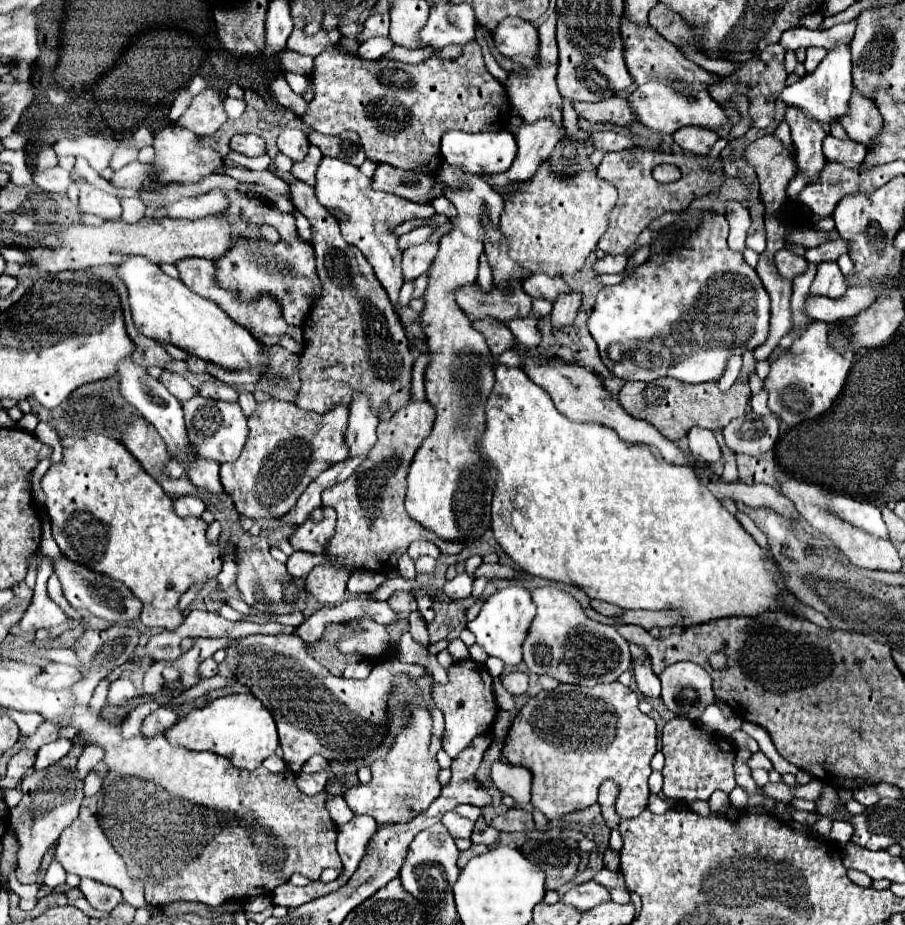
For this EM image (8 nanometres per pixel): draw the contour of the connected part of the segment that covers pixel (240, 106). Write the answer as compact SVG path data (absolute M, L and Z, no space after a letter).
M224 101L224 109L226 109L228 119L238 119L244 113L246 103L244 101Z

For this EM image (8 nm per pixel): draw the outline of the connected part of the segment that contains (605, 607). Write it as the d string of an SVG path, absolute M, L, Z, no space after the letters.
M590 599L590 605L592 605L592 609L596 609L598 613L602 613L602 615L618 615L622 609L620 607L616 607L616 605L610 605L610 603L604 603L604 601L598 601L598 599Z

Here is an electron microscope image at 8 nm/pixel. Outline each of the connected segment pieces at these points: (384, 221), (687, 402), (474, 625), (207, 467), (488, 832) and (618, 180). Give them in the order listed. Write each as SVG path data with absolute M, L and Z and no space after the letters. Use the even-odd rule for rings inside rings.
M322 157L320 165L316 169L316 197L324 207L336 207L348 215L346 221L340 221L340 229L344 239L350 245L356 245L364 257L374 267L374 273L382 287L388 291L388 297L396 311L398 307L398 293L402 287L402 273L400 273L400 261L402 253L398 249L398 239L390 233L396 225L408 221L408 219L422 219L422 217L434 217L434 207L430 203L412 203L408 199L400 199L398 195L386 193L386 191L374 191L370 187L372 179L364 177L358 167L348 165L346 161L334 159L334 157Z
M664 377L660 381L652 381L652 383L626 381L624 387L618 393L620 405L630 415L648 421L650 425L654 425L670 441L678 441L678 439L686 437L686 433L694 425L704 427L704 429L712 429L712 431L720 429L720 427L726 427L732 419L744 415L748 399L750 399L750 387L744 381L736 381L730 387L730 391L720 393L718 383L690 385L690 383L674 381L670 377Z
M512 585L512 587L496 591L484 603L480 615L468 623L468 629L476 635L476 643L490 657L502 659L506 667L516 667L522 661L522 643L528 635L534 615L536 615L536 605L534 605L530 593L520 585Z
M198 457L196 469L192 469L192 473L188 473L188 479L190 479L196 487L202 487L202 489L206 489L206 491L212 493L212 495L222 497L222 495L224 495L224 489L222 489L220 477L218 477L218 469L220 469L218 463L214 463L214 461L202 461L202 459Z
M486 827L484 831L474 831L470 839L472 839L472 843L484 843L490 847L498 839L498 831L494 827Z
M624 149L618 153L606 153L600 167L598 167L598 175L604 181L610 181L616 191L618 191L618 201L614 211L610 213L610 227L608 231L602 235L602 239L598 241L598 249L602 249L606 255L618 255L618 253L626 253L626 249L636 241L636 237L646 229L646 225L662 213L678 213L678 211L686 211L688 205L712 191L718 189L722 185L722 175L720 171L708 171L704 169L694 157L686 157L686 155L672 155L672 153L660 153L660 151L642 151L642 149ZM660 163L670 163L676 165L682 171L680 181L676 183L658 183L652 177L652 169Z

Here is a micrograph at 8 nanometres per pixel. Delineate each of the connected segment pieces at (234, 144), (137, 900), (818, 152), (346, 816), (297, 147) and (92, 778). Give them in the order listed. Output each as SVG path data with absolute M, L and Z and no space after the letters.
M238 133L230 141L230 149L238 151L238 153L244 153L246 157L258 157L258 155L266 153L266 143L260 135L254 135L254 133L242 135L242 133Z
M86 807L80 809L78 819L76 819L68 829L64 829L64 833L60 835L58 845L56 845L56 851L54 851L54 859L56 859L68 873L74 873L74 875L78 875L78 877L88 877L88 879L94 879L94 881L104 883L104 885L118 887L118 889L124 893L124 899L126 899L130 905L134 905L134 907L144 907L144 909L152 909L152 907L144 901L144 889L140 889L140 883L128 875L128 869L126 869L122 857L114 851L114 847L110 845L110 841L108 841L106 835L102 833L96 815L92 815Z
M788 107L784 119L792 129L792 139L798 151L798 173L804 173L808 177L808 183L816 183L820 177L820 169L824 169L826 165L826 159L822 155L822 141L826 137L826 131L798 107Z
M330 795L326 807L328 807L328 811L330 811L332 821L334 821L338 827L344 825L344 823L348 823L348 821L354 817L354 813L352 813L350 807L346 805L344 797L334 797L334 795Z
M284 127L280 131L278 137L278 149L280 153L284 153L286 157L290 157L292 161L302 161L308 153L308 137L306 133L302 133L300 129L292 129L292 127Z
M90 773L90 775L84 779L84 795L86 795L86 797L96 795L96 793L100 791L100 787L102 787L102 781L100 781L100 777L98 777L96 773Z

